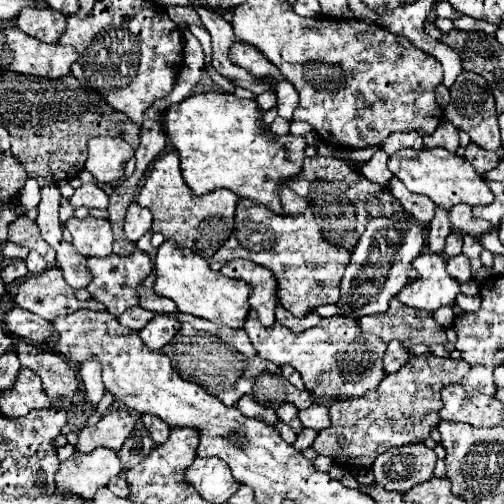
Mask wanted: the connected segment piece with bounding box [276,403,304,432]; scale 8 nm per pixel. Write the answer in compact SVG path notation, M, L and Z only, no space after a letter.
M285 403L276 410L276 414L280 421L292 426L292 430L294 430L294 432L300 432L304 426L300 424L297 412L298 410L292 403Z

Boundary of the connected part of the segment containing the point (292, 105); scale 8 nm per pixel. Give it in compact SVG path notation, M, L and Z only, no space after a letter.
M278 80L276 86L274 86L274 92L278 96L278 116L286 118L286 120L292 120L292 114L298 106L298 92L296 88L288 82L288 80Z

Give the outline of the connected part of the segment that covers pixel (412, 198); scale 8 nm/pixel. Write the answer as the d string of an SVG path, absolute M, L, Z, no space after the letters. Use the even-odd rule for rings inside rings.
M398 178L390 180L390 190L400 200L400 204L404 206L404 210L410 212L420 222L428 224L434 218L434 214L436 214L434 202L428 200L426 196L422 196L422 194L412 194L408 188L404 188L404 184Z

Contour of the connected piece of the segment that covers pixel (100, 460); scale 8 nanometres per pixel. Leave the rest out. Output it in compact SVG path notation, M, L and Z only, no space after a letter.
M96 448L90 454L74 452L54 476L56 492L68 496L80 496L90 502L98 488L106 486L110 478L122 470L118 454L108 448Z

